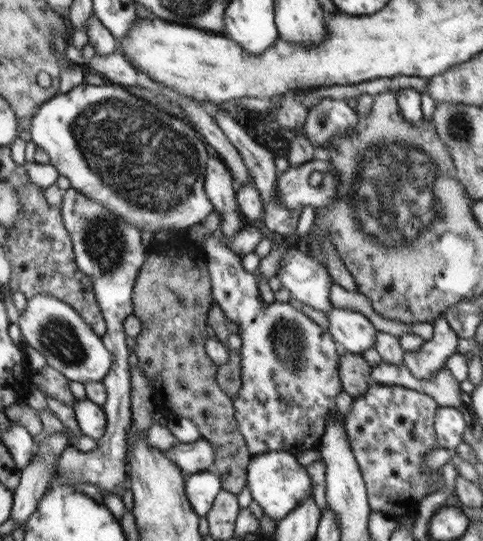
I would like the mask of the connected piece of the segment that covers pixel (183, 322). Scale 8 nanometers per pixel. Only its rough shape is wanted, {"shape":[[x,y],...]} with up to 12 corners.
{"shape":[[149,250],[133,359],[154,404],[197,425],[222,490],[252,457],[205,350],[204,263]]}

